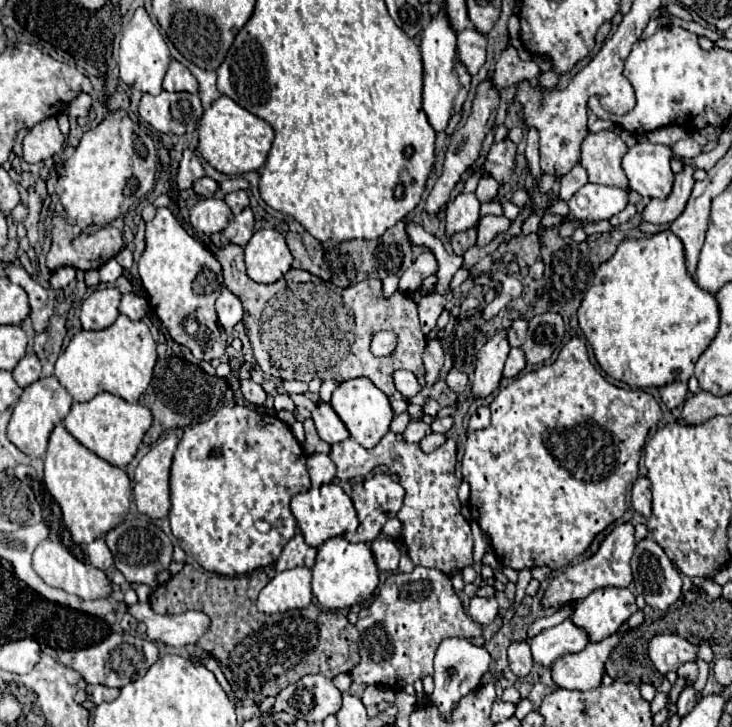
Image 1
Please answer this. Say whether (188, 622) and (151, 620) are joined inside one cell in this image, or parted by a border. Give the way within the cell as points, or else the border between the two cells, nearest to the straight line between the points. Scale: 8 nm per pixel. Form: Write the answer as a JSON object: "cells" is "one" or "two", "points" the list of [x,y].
{"cells":"one","points":[[171,626]]}

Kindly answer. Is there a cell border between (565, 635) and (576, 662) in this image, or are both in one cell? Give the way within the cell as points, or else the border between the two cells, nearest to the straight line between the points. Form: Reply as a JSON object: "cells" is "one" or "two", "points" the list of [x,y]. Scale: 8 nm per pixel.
{"cells":"two","points":[[550,668],[550,666],[557,659],[559,659],[559,657],[583,651],[583,649],[587,648],[587,645],[590,642]]}

